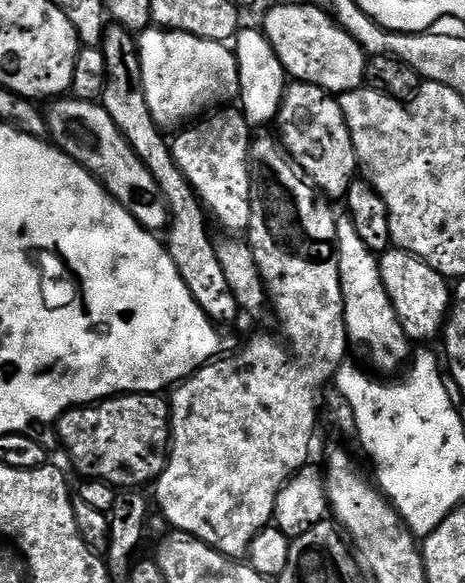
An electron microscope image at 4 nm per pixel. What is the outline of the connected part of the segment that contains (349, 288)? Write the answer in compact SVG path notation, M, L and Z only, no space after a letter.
M348 216L338 218L338 259L344 296L346 337L353 353L355 350L356 353L363 354L367 362L365 365L371 371L382 376L397 375L411 357L412 343L396 316L396 308L384 288L384 280L380 280L378 258L371 254L368 244L360 240L356 227Z

